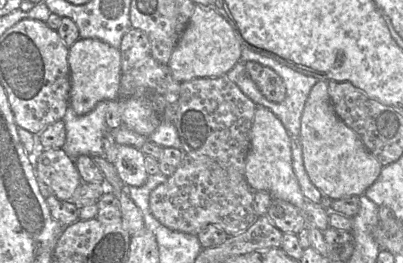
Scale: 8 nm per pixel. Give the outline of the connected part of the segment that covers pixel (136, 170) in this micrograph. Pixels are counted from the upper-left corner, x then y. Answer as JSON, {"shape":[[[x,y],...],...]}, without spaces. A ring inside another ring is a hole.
{"shape":[[[116,145],[112,163],[118,176],[126,186],[142,186],[147,180],[145,154],[140,149],[127,145]]]}

